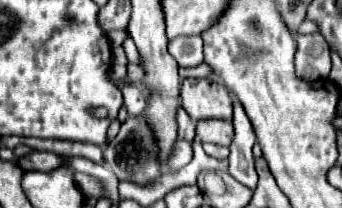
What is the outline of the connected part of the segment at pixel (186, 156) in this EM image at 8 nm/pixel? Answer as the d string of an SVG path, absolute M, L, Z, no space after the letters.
M178 141L176 143L176 155L172 155L172 171L182 169L192 161L192 143Z

